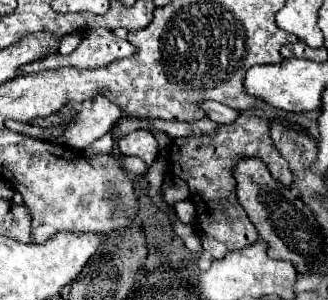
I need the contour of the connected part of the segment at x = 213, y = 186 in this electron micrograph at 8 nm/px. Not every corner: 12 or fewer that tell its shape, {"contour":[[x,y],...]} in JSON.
{"contour":[[242,113],[210,137],[174,139],[170,173],[188,183],[214,259],[258,241],[232,165],[260,157],[292,183],[268,119]]}

